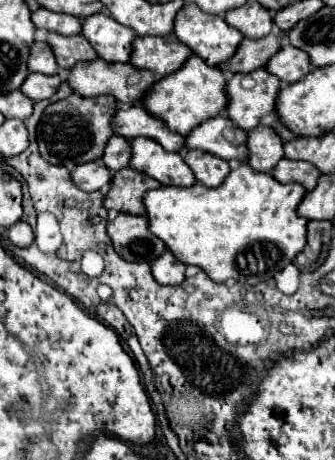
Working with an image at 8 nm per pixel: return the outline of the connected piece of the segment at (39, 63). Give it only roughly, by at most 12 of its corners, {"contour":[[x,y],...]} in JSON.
{"contour":[[32,43],[28,71],[56,75],[58,63],[48,43]]}

